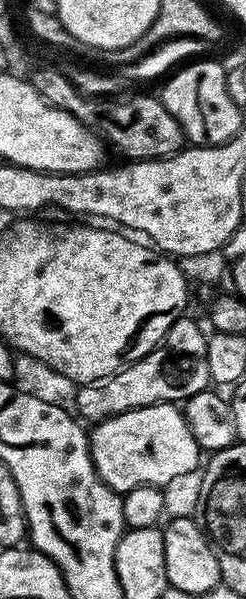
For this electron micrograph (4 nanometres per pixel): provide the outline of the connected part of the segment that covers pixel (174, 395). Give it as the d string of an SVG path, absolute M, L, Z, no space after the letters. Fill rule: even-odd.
M187 319L173 322L163 341L140 360L120 368L105 380L82 385L75 396L78 415L84 421L98 422L134 408L185 402L193 394L208 391L211 384L209 361L205 358L208 333L199 329L197 321Z

